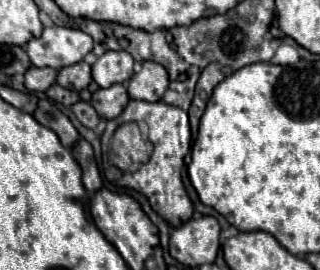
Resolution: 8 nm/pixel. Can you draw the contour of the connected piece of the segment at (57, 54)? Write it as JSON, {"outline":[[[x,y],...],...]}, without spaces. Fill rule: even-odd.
{"outline":[[[43,27],[41,37],[33,37],[23,45],[35,67],[61,69],[83,61],[91,51],[93,39],[81,29],[69,27]]]}

